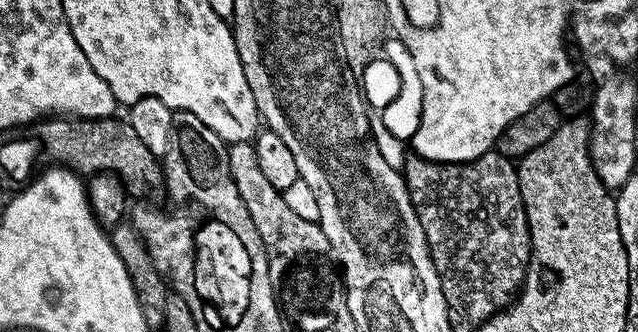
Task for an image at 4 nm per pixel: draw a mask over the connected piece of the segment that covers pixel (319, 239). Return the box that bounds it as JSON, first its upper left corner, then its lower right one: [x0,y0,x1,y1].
[227,141,331,254]

